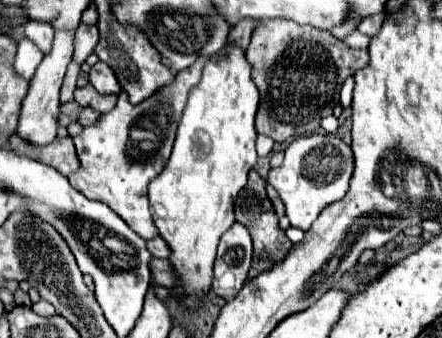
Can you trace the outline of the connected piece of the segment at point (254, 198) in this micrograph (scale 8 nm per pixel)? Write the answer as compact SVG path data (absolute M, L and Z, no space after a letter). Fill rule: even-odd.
M253 170L249 174L249 184L245 186L245 190L241 190L241 194L237 196L237 202L235 202L235 216L237 216L237 222L241 222L249 232L251 232L251 238L253 238L253 264L251 264L251 270L249 270L249 276L247 280L255 278L257 274L261 274L263 270L271 270L275 264L283 262L283 258L287 256L287 252L291 250L291 240L285 236L285 232L279 228L279 218L273 210L273 204L271 200L267 198L267 192L265 192L265 180Z

